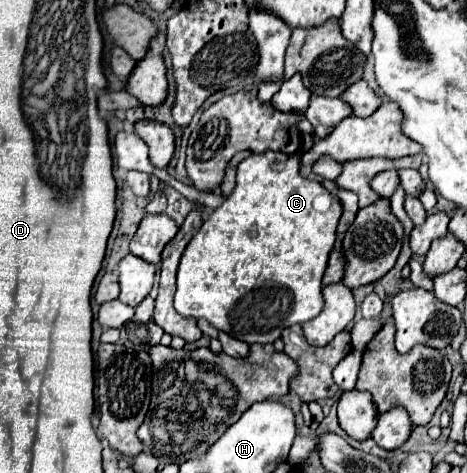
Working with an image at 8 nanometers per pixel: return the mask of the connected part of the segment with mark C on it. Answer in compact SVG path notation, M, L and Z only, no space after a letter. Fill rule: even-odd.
M275 152L247 156L239 164L235 190L203 222L181 256L175 310L185 318L205 318L213 328L233 334L233 338L247 344L273 344L283 328L303 324L321 312L321 278L335 244L341 210L336 196L299 172L299 156L281 156ZM275 158L285 162L283 170L271 166Z

